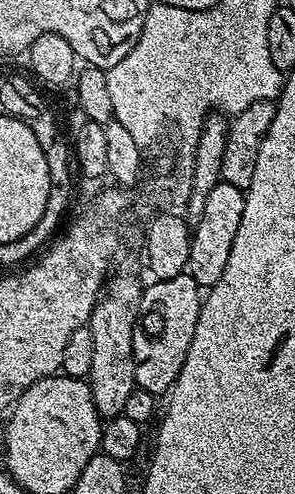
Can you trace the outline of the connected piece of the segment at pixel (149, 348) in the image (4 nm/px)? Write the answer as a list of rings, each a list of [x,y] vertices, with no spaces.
[[[186,273],[156,279],[144,286],[137,321],[133,325],[133,373],[137,387],[156,397],[166,396],[170,392],[181,373],[181,365],[185,365],[203,301],[197,281]]]

